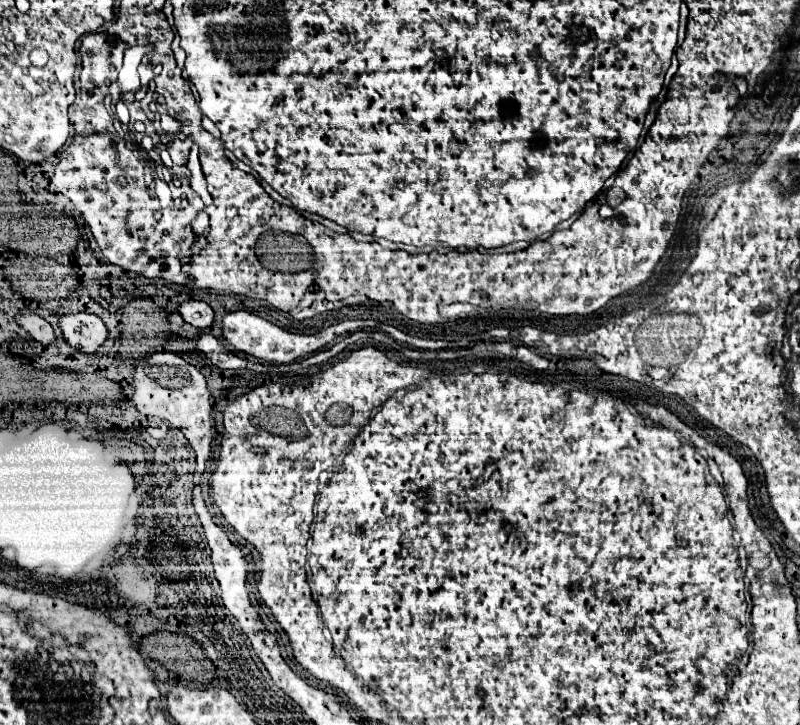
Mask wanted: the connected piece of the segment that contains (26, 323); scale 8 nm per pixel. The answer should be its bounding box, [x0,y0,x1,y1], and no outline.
[17,312,57,346]

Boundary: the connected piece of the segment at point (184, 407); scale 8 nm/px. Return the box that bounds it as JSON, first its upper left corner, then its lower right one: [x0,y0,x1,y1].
[133,352,213,482]

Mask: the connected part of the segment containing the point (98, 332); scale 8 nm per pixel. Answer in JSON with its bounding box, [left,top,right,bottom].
[59,312,109,354]

